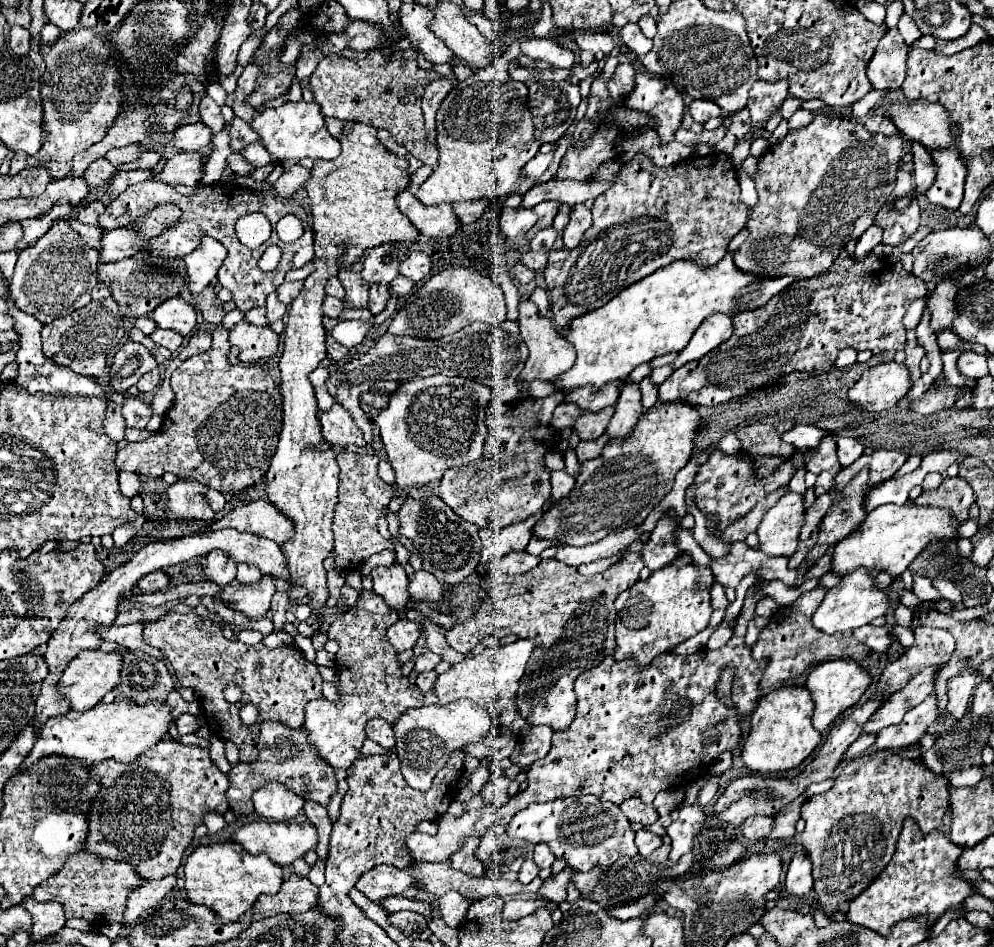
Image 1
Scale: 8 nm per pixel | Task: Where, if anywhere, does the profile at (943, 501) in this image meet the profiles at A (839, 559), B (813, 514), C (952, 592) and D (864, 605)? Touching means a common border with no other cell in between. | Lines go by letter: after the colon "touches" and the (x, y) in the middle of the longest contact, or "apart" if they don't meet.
A: touches (938, 507)
B: apart
C: apart
D: apart

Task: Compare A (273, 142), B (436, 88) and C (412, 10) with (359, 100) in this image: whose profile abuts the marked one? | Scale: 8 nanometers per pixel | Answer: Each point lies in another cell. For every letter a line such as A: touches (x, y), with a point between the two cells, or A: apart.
A: touches (319, 107)
B: touches (421, 108)
C: touches (412, 48)

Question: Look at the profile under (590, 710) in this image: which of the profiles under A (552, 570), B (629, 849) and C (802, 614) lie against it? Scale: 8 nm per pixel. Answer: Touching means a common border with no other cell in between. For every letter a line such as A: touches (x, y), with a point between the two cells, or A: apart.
A: touches (575, 692)
B: touches (563, 797)
C: touches (763, 670)

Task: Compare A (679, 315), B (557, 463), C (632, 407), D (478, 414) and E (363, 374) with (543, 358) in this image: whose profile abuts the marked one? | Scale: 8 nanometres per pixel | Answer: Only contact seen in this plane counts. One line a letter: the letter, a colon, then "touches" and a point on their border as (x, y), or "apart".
A: touches (574, 361)
B: apart
C: apart
D: apart
E: touches (525, 345)

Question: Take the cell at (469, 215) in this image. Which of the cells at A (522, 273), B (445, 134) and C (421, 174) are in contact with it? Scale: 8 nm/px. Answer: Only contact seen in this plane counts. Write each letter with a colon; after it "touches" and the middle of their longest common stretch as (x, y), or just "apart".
A: apart
B: touches (473, 200)
C: apart

